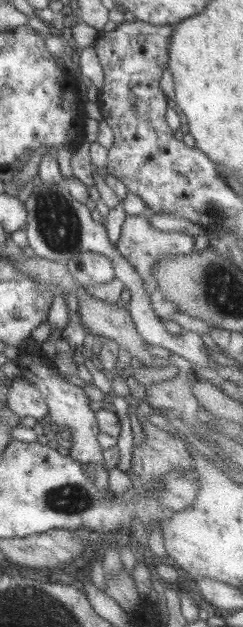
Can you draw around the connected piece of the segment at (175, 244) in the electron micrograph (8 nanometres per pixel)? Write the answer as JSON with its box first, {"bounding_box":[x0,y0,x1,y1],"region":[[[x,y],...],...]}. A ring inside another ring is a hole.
{"bounding_box":[116,213,194,323],"region":[[[151,213],[145,215],[126,215],[124,223],[121,227],[119,240],[117,241],[116,251],[128,262],[128,265],[135,271],[143,282],[143,288],[149,296],[151,308],[155,312],[155,316],[159,317],[162,323],[171,319],[171,314],[177,312],[177,305],[173,301],[167,301],[157,287],[155,287],[155,279],[152,278],[150,272],[154,269],[154,264],[161,257],[174,257],[175,255],[187,255],[194,252],[194,237],[187,233],[165,232],[155,229],[149,224],[148,217]]]}

